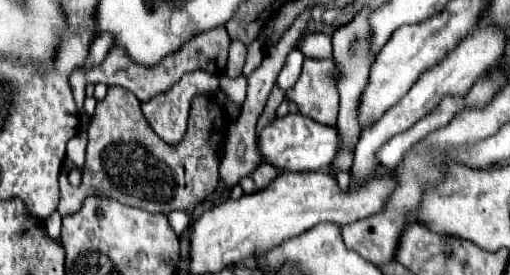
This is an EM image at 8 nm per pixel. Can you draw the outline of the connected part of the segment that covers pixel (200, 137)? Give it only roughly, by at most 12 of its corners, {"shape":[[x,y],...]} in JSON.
{"shape":[[110,87],[88,127],[90,195],[166,215],[220,183],[226,109],[194,95],[186,139],[158,141],[136,95]]}

